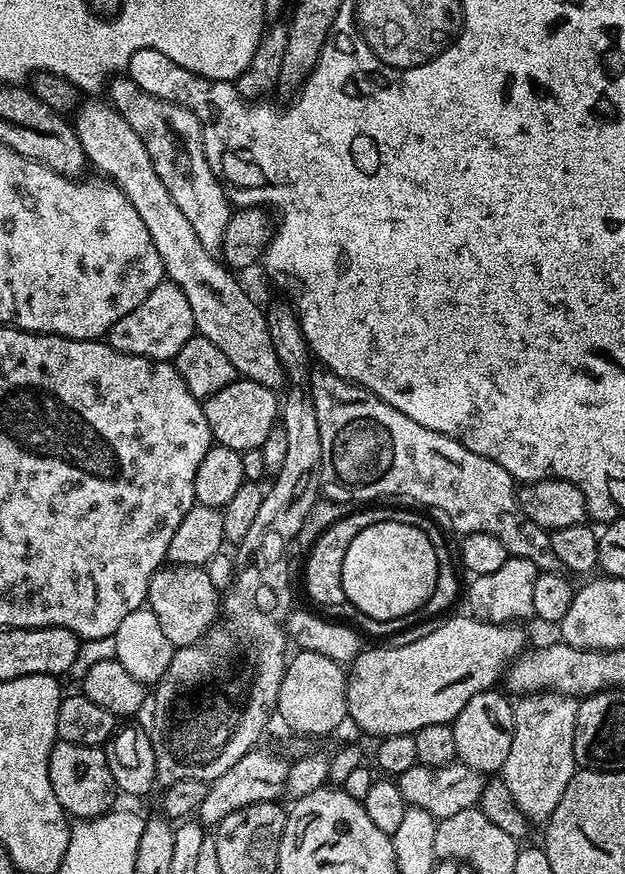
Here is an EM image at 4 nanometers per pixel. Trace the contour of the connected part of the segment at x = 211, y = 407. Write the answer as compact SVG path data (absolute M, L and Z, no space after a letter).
M238 378L230 386L222 386L218 394L203 401L206 422L210 422L212 439L235 452L245 452L263 446L277 427L281 401L273 389L247 378Z

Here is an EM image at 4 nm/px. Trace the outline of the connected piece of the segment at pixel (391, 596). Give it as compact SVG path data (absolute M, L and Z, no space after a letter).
M378 522L374 526L366 526L350 542L346 550L346 558L342 558L342 590L344 599L370 618L388 618L390 614L408 612L409 606L421 604L426 590L431 590L434 578L434 558L432 547L426 546L426 534L415 526L402 525L399 522Z

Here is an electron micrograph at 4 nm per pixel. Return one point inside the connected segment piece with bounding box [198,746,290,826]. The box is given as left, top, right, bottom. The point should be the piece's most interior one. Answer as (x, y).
(259, 776)

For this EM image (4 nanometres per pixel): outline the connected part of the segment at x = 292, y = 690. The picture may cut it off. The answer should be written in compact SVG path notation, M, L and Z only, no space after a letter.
M297 651L284 669L282 686L278 686L275 715L292 732L300 736L328 736L340 723L348 720L348 677L345 665L326 658L326 654Z

